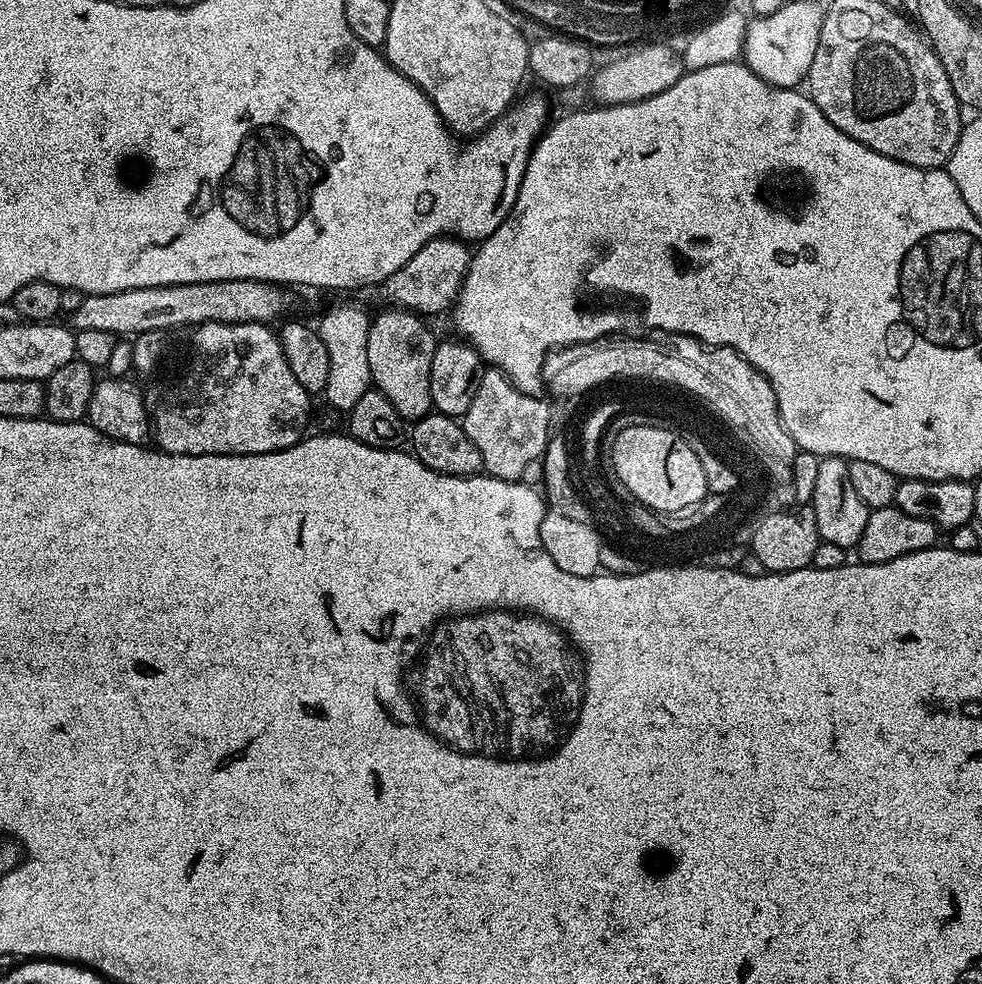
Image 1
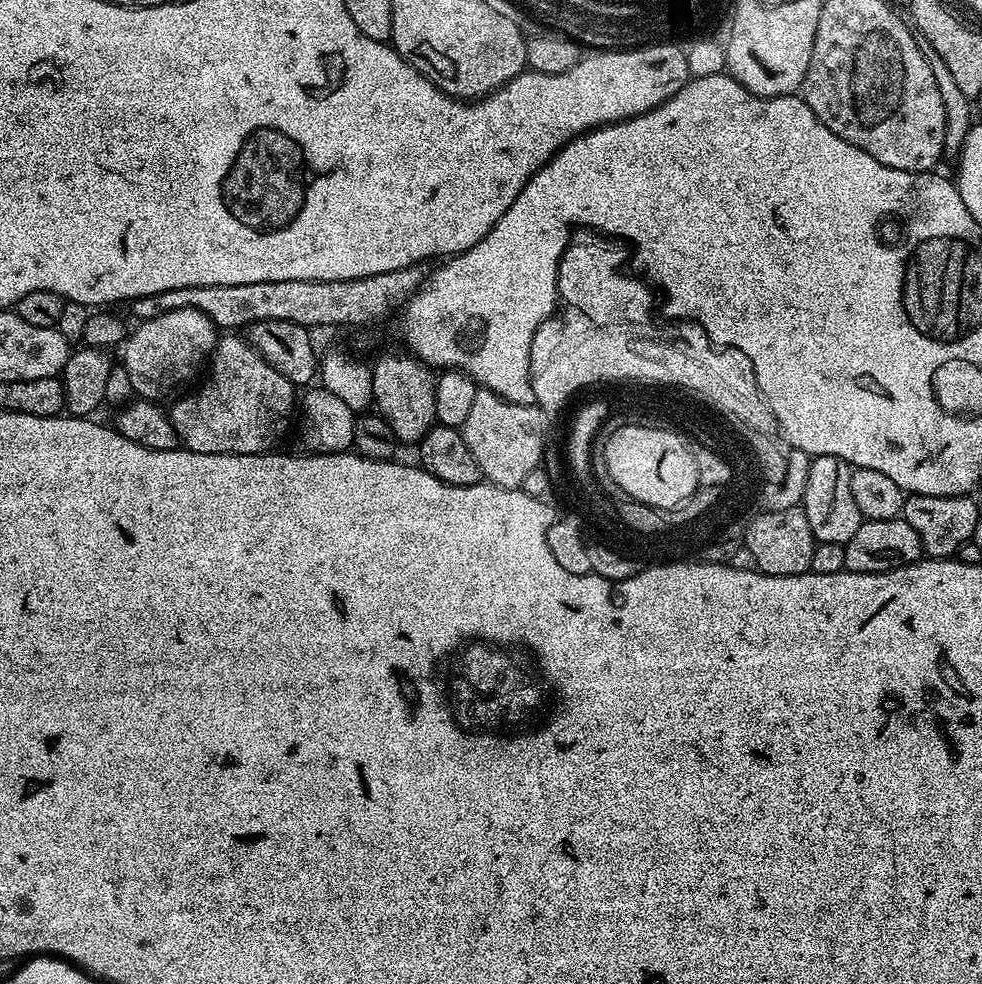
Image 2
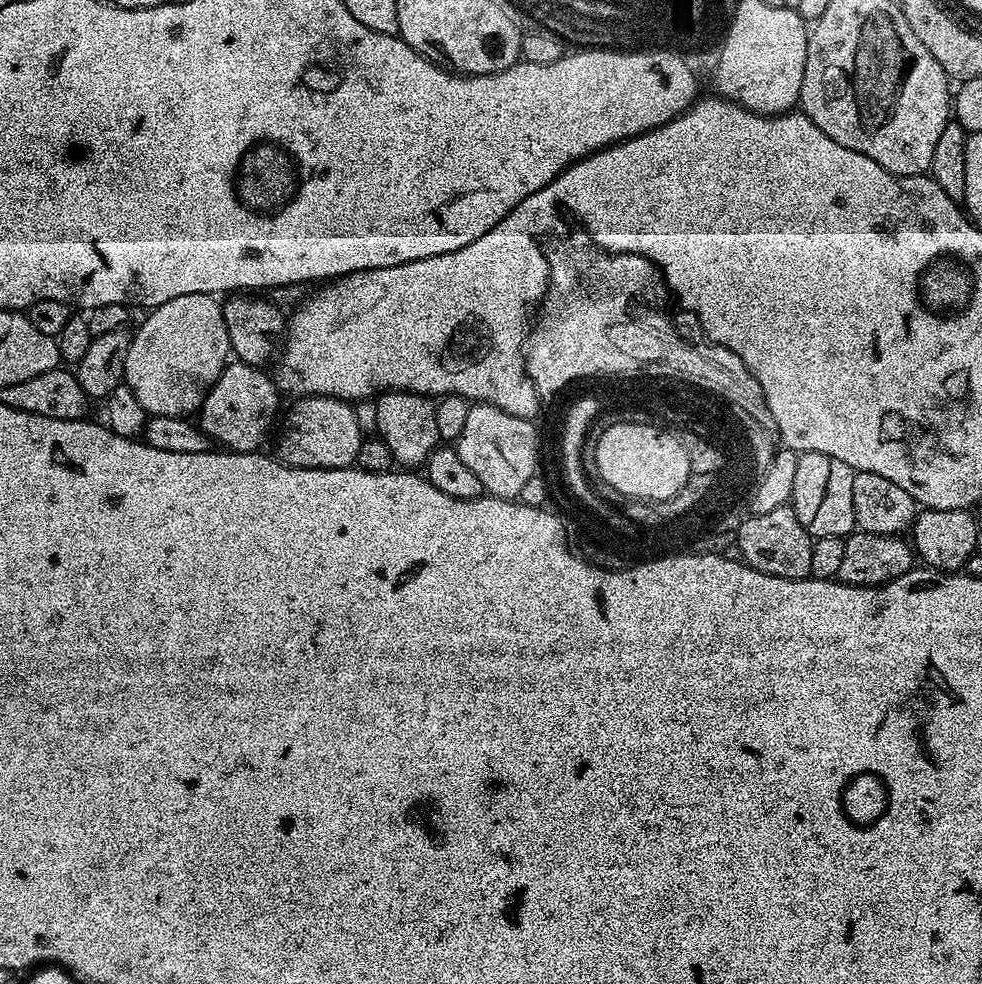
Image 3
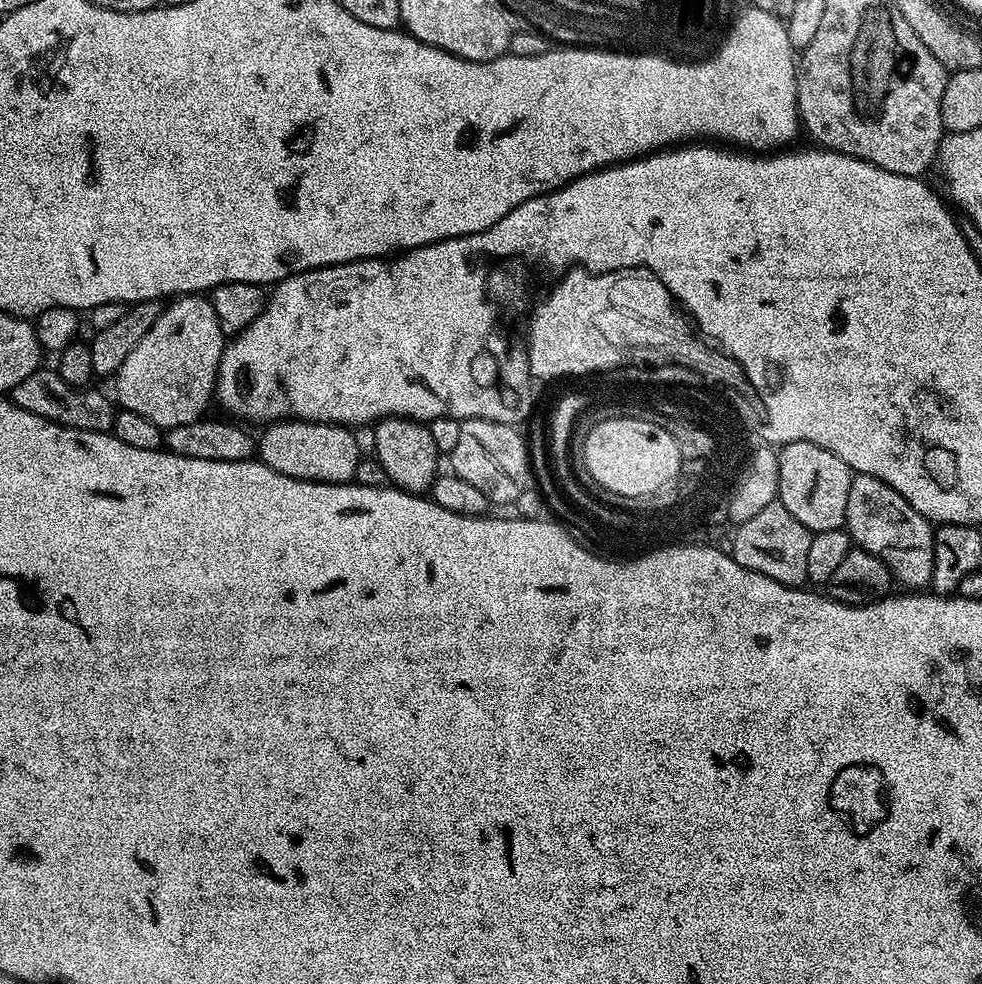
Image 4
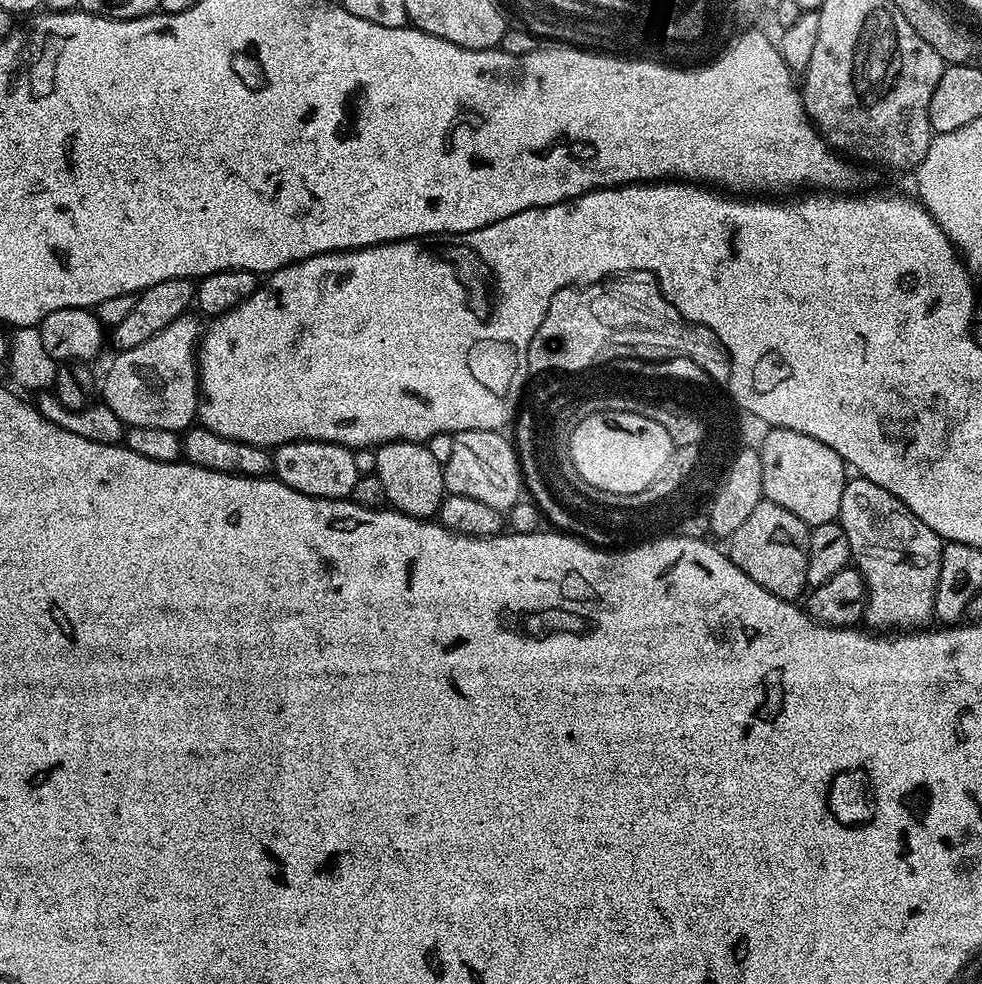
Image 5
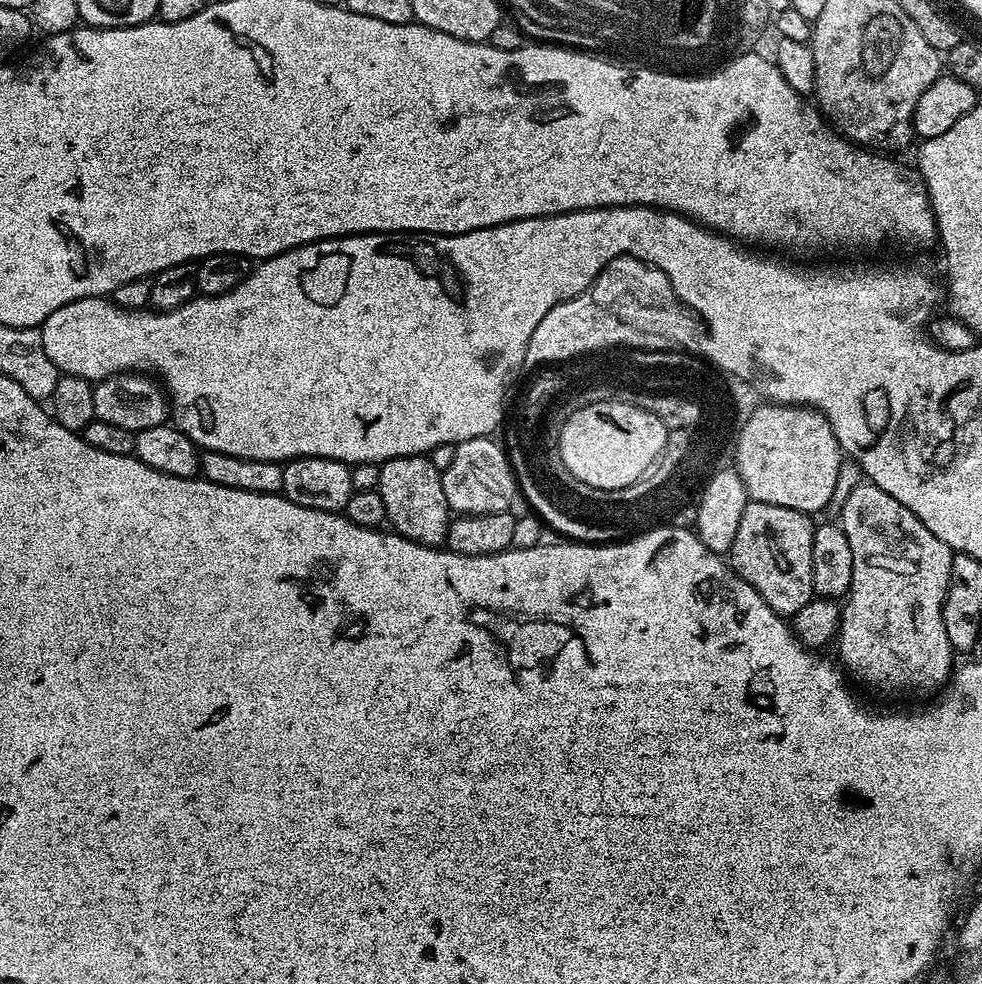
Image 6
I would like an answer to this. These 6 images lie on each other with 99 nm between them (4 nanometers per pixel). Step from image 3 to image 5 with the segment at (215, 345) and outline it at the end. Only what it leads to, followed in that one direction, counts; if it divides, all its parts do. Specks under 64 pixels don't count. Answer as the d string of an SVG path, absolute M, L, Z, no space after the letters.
M190 312L184 313L141 346L132 347L114 356L104 382L102 378L100 396L102 394L103 403L110 406L110 410L114 411L127 427L151 426L171 432L182 432L193 425L200 401L198 343L202 335L202 323L192 315Z

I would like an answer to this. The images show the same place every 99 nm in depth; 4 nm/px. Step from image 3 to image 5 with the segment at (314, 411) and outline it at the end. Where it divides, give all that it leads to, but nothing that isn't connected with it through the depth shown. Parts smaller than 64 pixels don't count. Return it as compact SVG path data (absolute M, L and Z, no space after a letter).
M295 440L280 444L273 449L272 466L275 479L290 486L299 493L311 497L343 500L351 497L359 480L359 472L354 463L353 451L338 443L321 440Z

